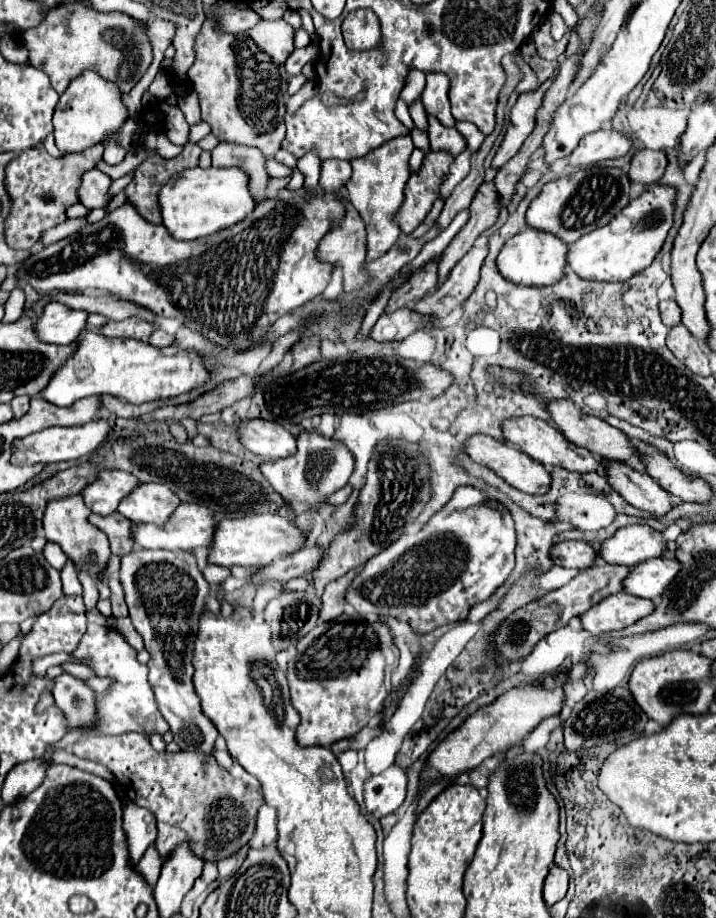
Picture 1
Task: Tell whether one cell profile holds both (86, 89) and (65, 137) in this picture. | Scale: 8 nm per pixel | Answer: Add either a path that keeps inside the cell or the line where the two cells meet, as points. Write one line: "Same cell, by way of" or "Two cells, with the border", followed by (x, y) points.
Same cell, by way of (77, 113)

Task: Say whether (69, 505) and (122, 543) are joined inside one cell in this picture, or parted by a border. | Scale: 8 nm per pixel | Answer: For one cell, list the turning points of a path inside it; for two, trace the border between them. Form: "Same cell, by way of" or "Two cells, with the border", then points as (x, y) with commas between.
Two cells, with the border (91, 513), (88, 516), (88, 520), (90, 521), (90, 524), (93, 524), (94, 526), (96, 526), (96, 528), (99, 528), (108, 537), (111, 555)

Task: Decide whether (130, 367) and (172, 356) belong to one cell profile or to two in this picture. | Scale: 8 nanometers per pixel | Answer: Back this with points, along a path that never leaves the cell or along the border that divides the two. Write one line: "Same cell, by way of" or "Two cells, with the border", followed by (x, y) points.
Same cell, by way of (152, 368)

